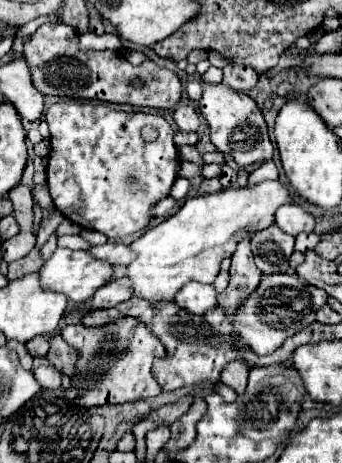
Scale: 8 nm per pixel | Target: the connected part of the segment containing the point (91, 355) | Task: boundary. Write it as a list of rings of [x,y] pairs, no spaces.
[[[122,317],[104,327],[66,325],[60,335],[70,347],[78,351],[76,373],[70,381],[70,389],[64,391],[66,401],[74,401],[74,405],[90,409],[100,405],[148,399],[156,397],[162,391],[154,381],[150,369],[156,359],[166,357],[166,347],[162,347],[162,341],[154,337],[154,333],[150,333],[148,325],[142,325],[142,321]]]

